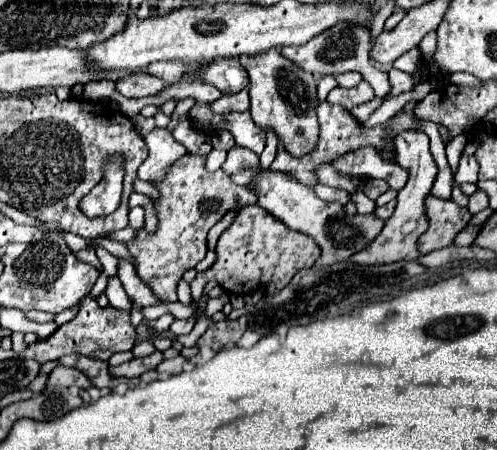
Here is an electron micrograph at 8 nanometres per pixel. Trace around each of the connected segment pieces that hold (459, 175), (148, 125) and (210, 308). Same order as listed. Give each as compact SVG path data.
M461 154L461 162L457 172L454 174L454 181L460 185L463 183L477 183L477 174L479 174L479 164L473 156L467 156L467 154Z
M137 114L135 118L131 118L133 120L133 124L135 124L135 128L137 128L137 132L141 134L141 136L145 136L147 132L151 132L153 128L155 128L155 120L153 118L143 118L141 114Z
M224 293L218 298L210 298L206 304L205 310L203 313L211 318L215 312L221 311L223 306L229 302L229 293Z

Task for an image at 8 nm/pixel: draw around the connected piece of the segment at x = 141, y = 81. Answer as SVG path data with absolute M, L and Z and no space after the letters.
M133 76L125 78L123 82L117 82L117 90L127 98L143 98L143 96L155 96L163 90L163 82L155 76Z

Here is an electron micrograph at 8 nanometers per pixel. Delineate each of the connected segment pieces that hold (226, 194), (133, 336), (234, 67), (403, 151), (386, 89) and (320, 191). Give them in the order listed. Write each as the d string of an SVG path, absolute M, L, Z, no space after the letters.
M185 154L167 172L167 180L157 184L161 198L155 202L159 216L159 230L147 234L137 230L137 238L127 244L129 252L137 260L137 274L149 284L155 296L161 300L177 300L177 282L189 268L195 268L207 254L207 232L215 226L227 212L257 204L255 184L239 186L223 170L207 172L205 156Z
M85 298L81 302L81 310L79 310L75 320L71 320L69 324L59 326L47 340L37 340L37 342L29 344L19 354L19 357L33 358L33 360L45 364L49 360L61 358L65 354L77 352L77 354L91 356L91 358L97 358L97 360L109 360L115 352L131 350L135 346L135 342L137 342L137 330L129 324L129 314L119 312L119 310L115 310L111 306L101 308L101 306L97 306L95 300Z
M221 58L215 62L207 62L201 66L203 80L213 84L223 94L237 94L245 86L249 86L249 78L245 68L237 58Z
M423 132L399 134L395 138L395 148L397 148L397 164L409 172L409 180L397 196L397 208L393 216L385 222L385 228L381 230L381 234L363 252L349 258L353 264L367 264L367 266L369 264L391 264L399 260L417 260L421 256L417 250L417 240L427 230L427 224L429 224L425 208L423 208L423 200L429 196L431 184L435 182L437 164L429 152L429 140Z
M337 24L335 28L329 28L327 32L321 32L319 36L311 38L303 46L285 46L283 56L315 76L325 76L325 74L337 76L343 72L359 72L363 79L371 84L376 97L387 98L391 92L388 74L371 64L369 60L371 48L371 32L367 24Z
M319 184L317 188L313 188L315 190L315 194L319 196L319 198L323 198L323 200L341 200L343 204L347 204L349 202L349 194L345 194L345 192L341 192L341 190L335 190L335 188L331 188L331 186L325 186L325 184Z

